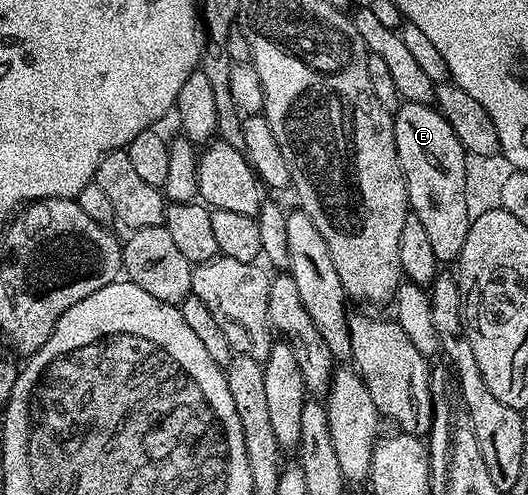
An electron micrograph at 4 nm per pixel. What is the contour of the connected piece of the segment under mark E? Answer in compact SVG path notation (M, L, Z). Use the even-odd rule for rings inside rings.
M403 102L394 111L397 156L405 176L410 213L421 220L429 235L433 256L441 264L458 263L465 236L469 236L472 217L465 204L465 164L467 151L449 128L445 116L425 102Z

